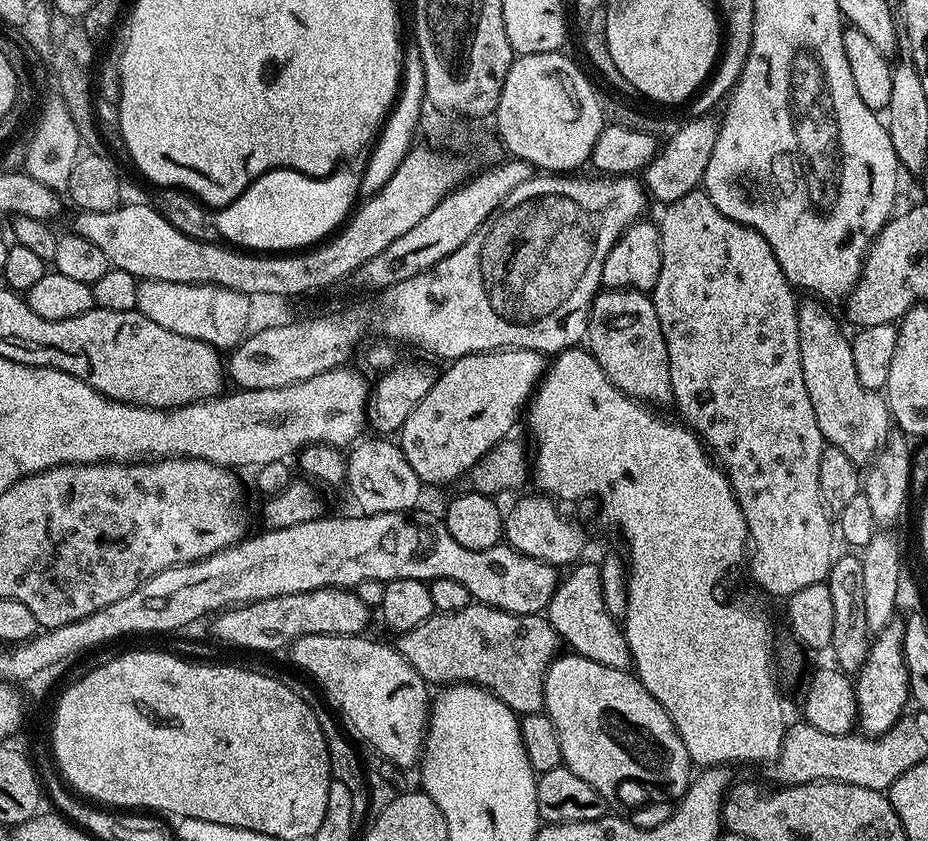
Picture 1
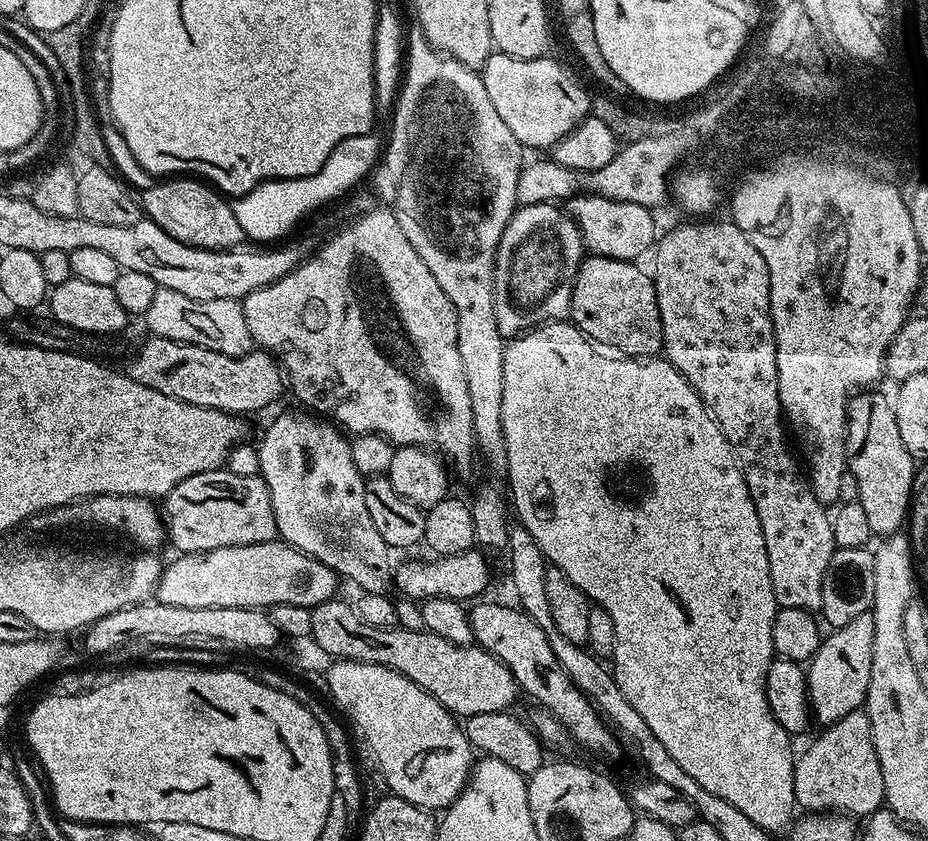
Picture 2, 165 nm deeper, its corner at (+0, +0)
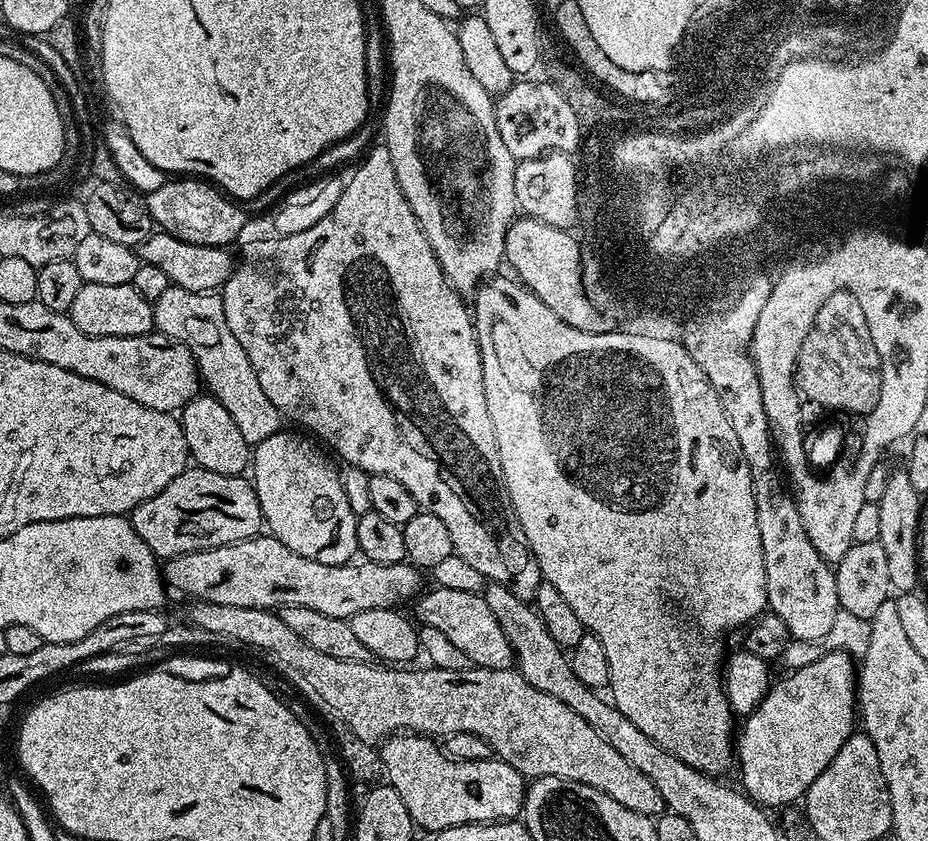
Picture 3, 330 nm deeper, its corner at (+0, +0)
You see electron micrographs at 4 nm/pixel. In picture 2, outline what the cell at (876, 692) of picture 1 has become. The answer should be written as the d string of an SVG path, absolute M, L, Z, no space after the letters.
M867 711L848 713L822 732L804 753L796 756L794 794L797 805L808 814L871 816L884 804L884 783Z

